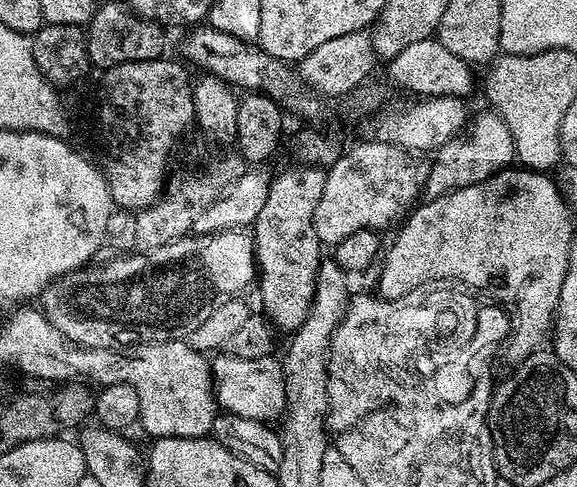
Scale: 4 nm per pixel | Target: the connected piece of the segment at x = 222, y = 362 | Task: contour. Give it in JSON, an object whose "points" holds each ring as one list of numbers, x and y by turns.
{"points":[[227,354,220,355,215,357,217,360,211,361,217,405,225,413,240,415,244,419,256,419,265,422,279,421,284,415,284,407,286,406,283,363,272,356,251,360,250,358,238,358]]}

